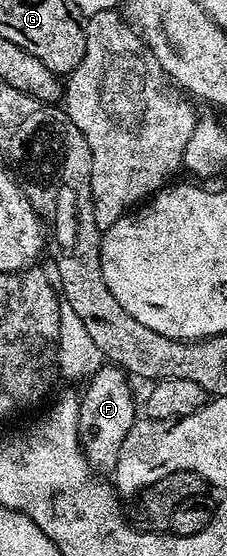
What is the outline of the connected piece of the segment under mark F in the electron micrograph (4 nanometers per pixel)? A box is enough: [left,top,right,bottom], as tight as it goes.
[78,365,136,473]

